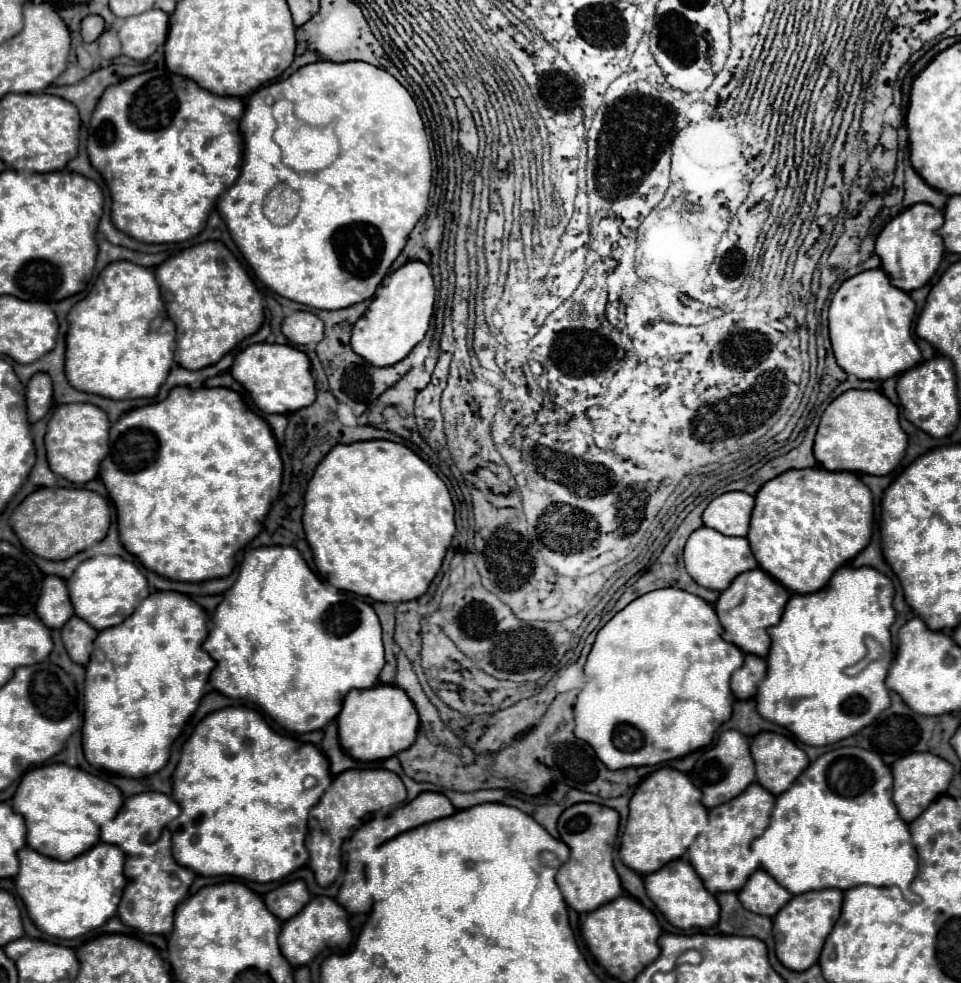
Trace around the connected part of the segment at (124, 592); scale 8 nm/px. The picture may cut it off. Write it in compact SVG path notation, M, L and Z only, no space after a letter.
M97 555L83 561L67 579L67 587L75 615L91 623L97 631L123 623L149 595L149 585L143 573L133 563L115 555Z

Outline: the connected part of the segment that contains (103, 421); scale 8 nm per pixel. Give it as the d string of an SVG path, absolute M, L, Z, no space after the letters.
M91 403L57 405L47 423L45 447L49 467L53 473L69 479L71 483L87 483L97 477L99 463L109 451L109 419L107 413Z

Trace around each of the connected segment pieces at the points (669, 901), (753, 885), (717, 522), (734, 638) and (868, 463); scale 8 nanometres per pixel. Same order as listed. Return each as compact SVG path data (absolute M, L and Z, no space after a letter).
M675 859L665 867L661 867L659 871L645 875L643 881L645 881L647 895L671 925L679 929L691 929L691 927L713 927L717 923L719 903L715 895L707 891L707 887L703 885L703 879L699 879L697 871L691 867L689 861Z
M757 869L745 883L745 887L737 893L741 905L757 915L773 917L783 903L791 899L791 893L775 883L771 875L767 875L763 869Z
M729 491L715 497L703 511L703 525L723 535L741 535L749 531L749 517L755 499L743 491Z
M751 569L741 575L737 575L731 585L721 591L715 611L719 617L719 623L723 627L723 639L729 643L735 643L743 653L753 653L759 657L765 657L771 645L771 639L767 635L767 627L779 623L783 607L789 599L787 587L783 587L779 581L775 581L771 575L767 575L763 569Z
M851 389L831 401L825 409L817 435L815 459L827 471L853 471L869 475L891 473L905 455L907 435L899 425L897 407L881 391Z

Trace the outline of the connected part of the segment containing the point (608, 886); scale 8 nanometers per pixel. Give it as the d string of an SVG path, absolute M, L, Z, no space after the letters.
M577 803L561 813L557 829L561 841L567 843L571 849L569 861L561 865L557 871L557 885L565 897L565 903L573 907L577 913L587 913L623 895L619 875L613 869L613 847L611 847L619 831L619 813L611 807L597 803Z

